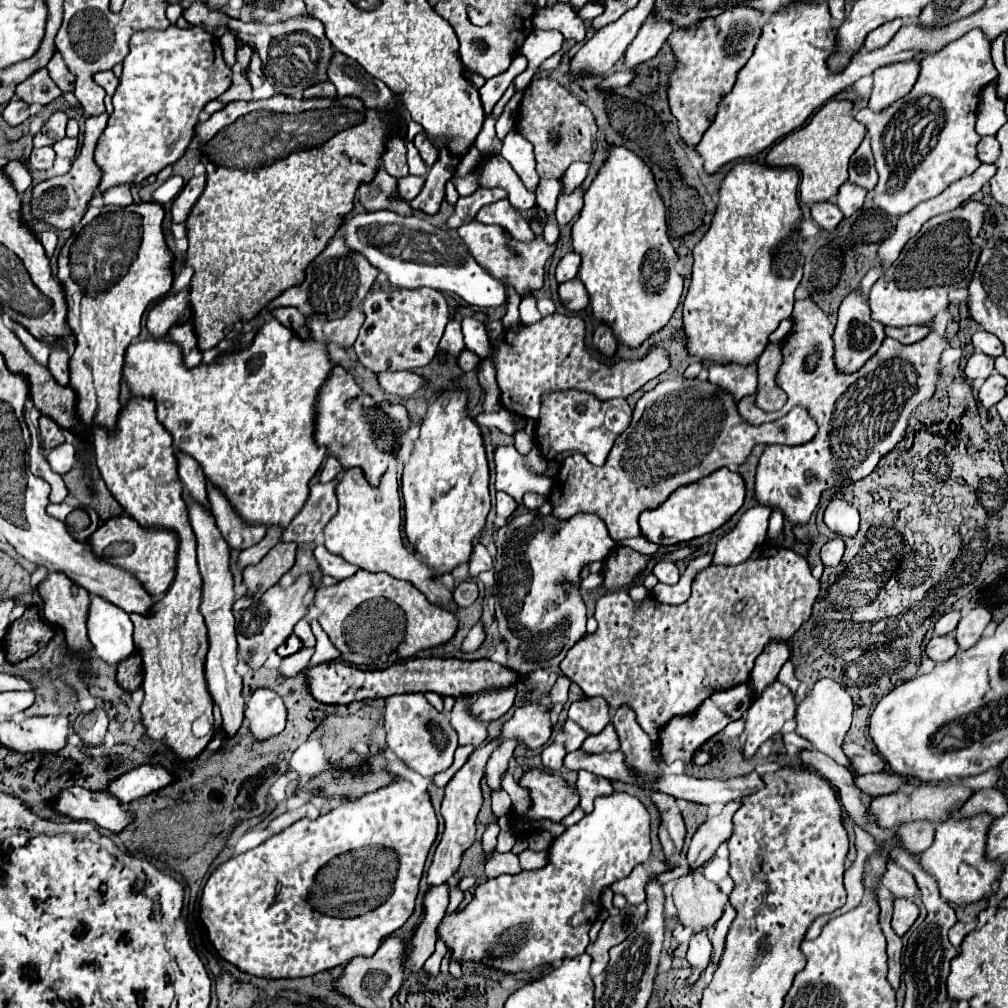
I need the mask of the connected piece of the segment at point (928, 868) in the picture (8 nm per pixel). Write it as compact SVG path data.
M979 814L967 820L949 818L937 824L933 846L921 852L919 864L927 874L935 876L939 892L945 900L955 904L969 904L985 898L993 890L993 884L1001 874L1001 864L985 860L985 834L991 820L993 818L989 814Z

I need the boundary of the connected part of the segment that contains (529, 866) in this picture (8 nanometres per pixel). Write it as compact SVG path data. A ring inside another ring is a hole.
M523 850L519 854L519 862L521 862L521 868L523 870L535 870L535 868L541 868L545 866L547 862L547 852L533 852L533 850Z

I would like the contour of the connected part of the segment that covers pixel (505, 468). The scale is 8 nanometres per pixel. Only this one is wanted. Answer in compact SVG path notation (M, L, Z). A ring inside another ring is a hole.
M497 446L493 456L497 472L495 488L507 492L517 504L521 504L527 492L547 494L551 490L553 480L545 474L547 462L537 446L529 454L519 454L515 446Z

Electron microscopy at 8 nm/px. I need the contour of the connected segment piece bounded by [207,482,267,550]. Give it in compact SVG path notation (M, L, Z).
M207 482L209 490L209 502L211 502L211 512L217 520L217 528L229 548L233 550L245 550L251 548L253 544L259 544L265 538L267 528L265 526L245 526L243 520L235 514L235 510L229 506L227 498Z

